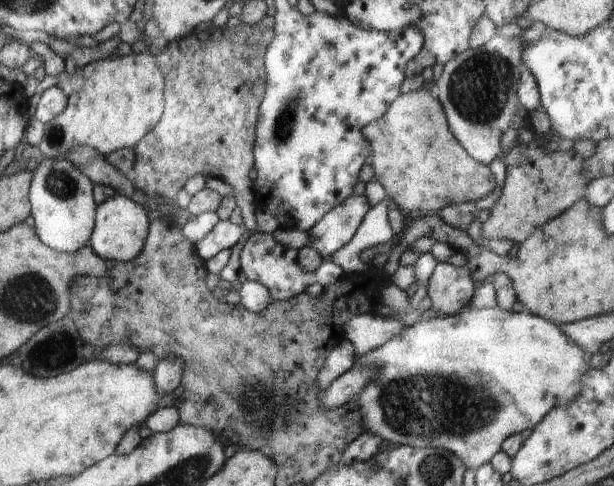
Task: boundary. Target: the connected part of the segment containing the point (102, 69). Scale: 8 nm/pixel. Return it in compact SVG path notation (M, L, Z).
M152 54L112 55L89 62L85 67L80 68L78 73L84 77L84 86L68 96L66 108L59 115L44 123L44 136L38 148L46 159L60 159L74 147L84 145L97 149L106 157L111 152L135 147L140 142L140 138L160 122L165 105L162 94L164 78Z

